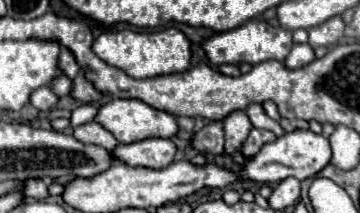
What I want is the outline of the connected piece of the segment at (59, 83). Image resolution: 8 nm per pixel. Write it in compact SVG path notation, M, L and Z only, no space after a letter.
M57 76L57 78L51 82L51 90L53 90L53 94L57 94L57 96L69 94L69 88L71 88L71 80L69 80L67 76Z

